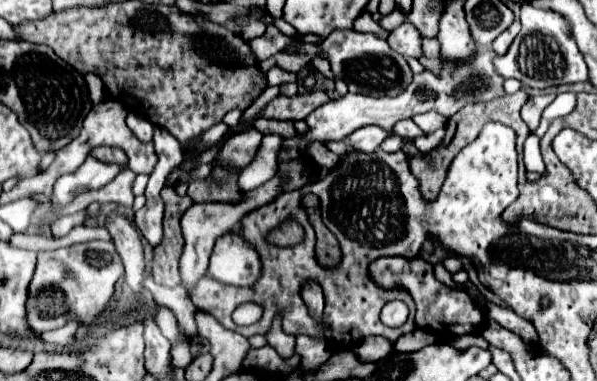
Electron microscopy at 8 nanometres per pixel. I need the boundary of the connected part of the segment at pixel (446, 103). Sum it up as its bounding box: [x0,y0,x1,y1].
[279,50,505,162]

